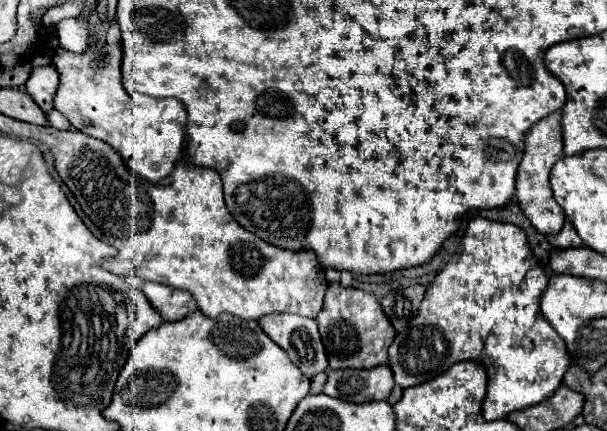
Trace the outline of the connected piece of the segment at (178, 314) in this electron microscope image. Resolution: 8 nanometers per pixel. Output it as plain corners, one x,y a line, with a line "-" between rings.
144,282
140,286
140,290
148,298
150,306
154,306
154,310
164,318
164,322
182,320
184,316
188,316
196,310
194,298
184,290
168,288
168,286
156,284
156,282

